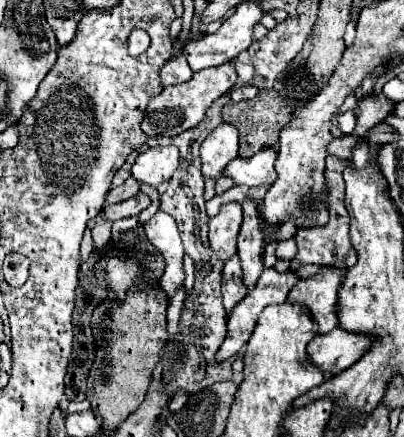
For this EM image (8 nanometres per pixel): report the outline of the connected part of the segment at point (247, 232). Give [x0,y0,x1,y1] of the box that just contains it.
[237,201,263,291]

